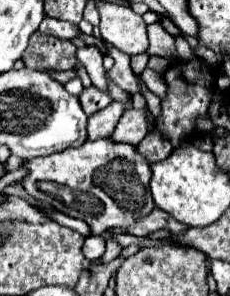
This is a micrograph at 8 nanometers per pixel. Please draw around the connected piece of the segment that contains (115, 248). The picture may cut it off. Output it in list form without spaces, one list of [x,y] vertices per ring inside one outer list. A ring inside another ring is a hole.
[[[107,237],[107,251],[105,251],[105,255],[101,257],[101,261],[103,263],[109,263],[109,261],[113,261],[115,257],[119,257],[119,253],[121,253],[121,245],[115,241],[115,237]]]

